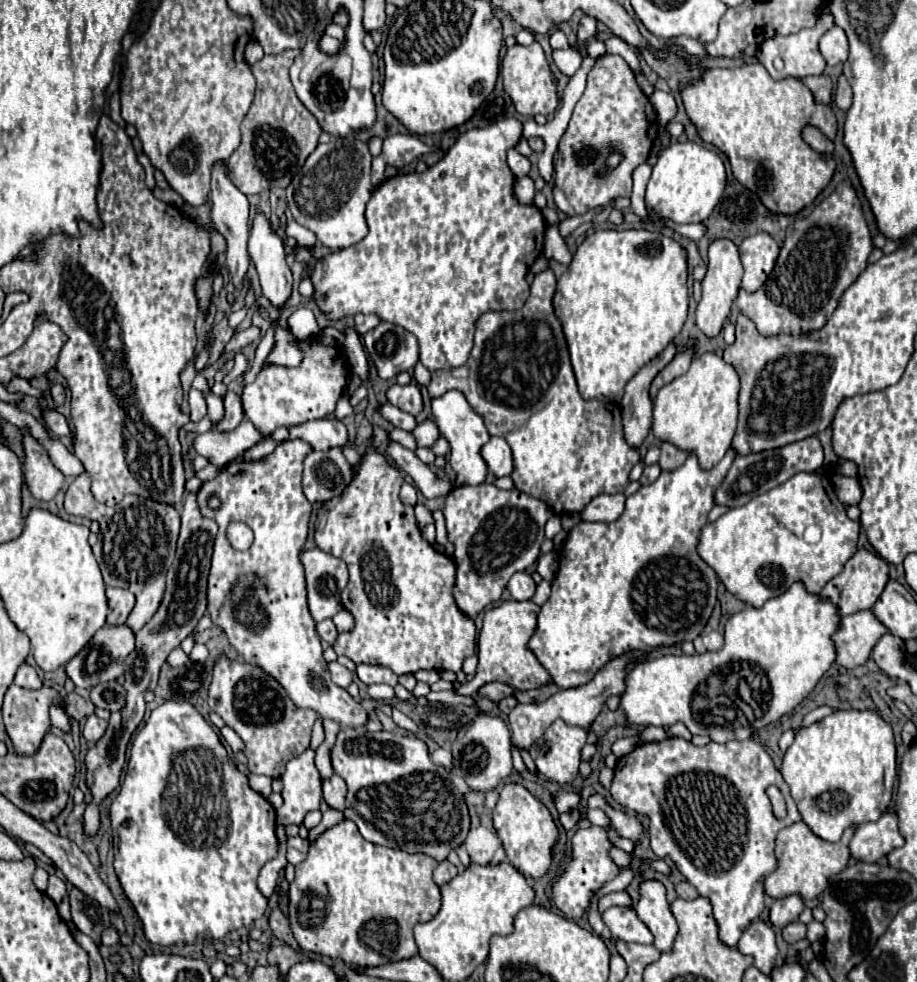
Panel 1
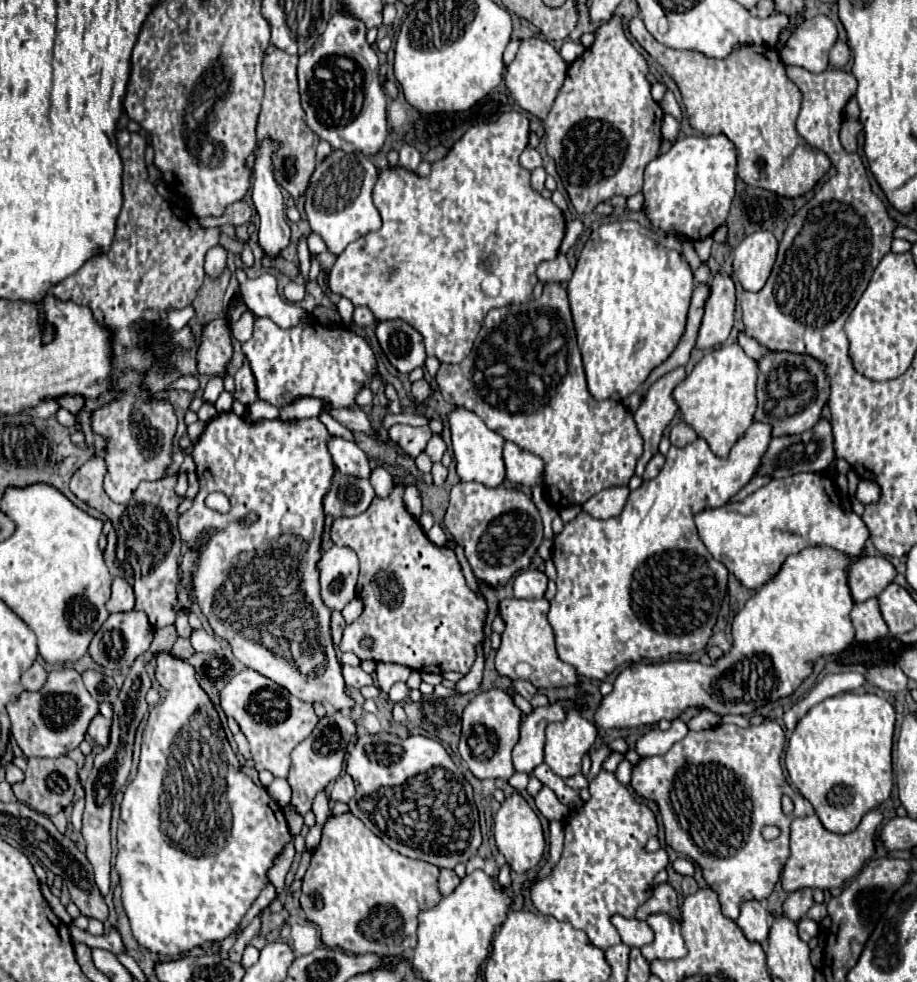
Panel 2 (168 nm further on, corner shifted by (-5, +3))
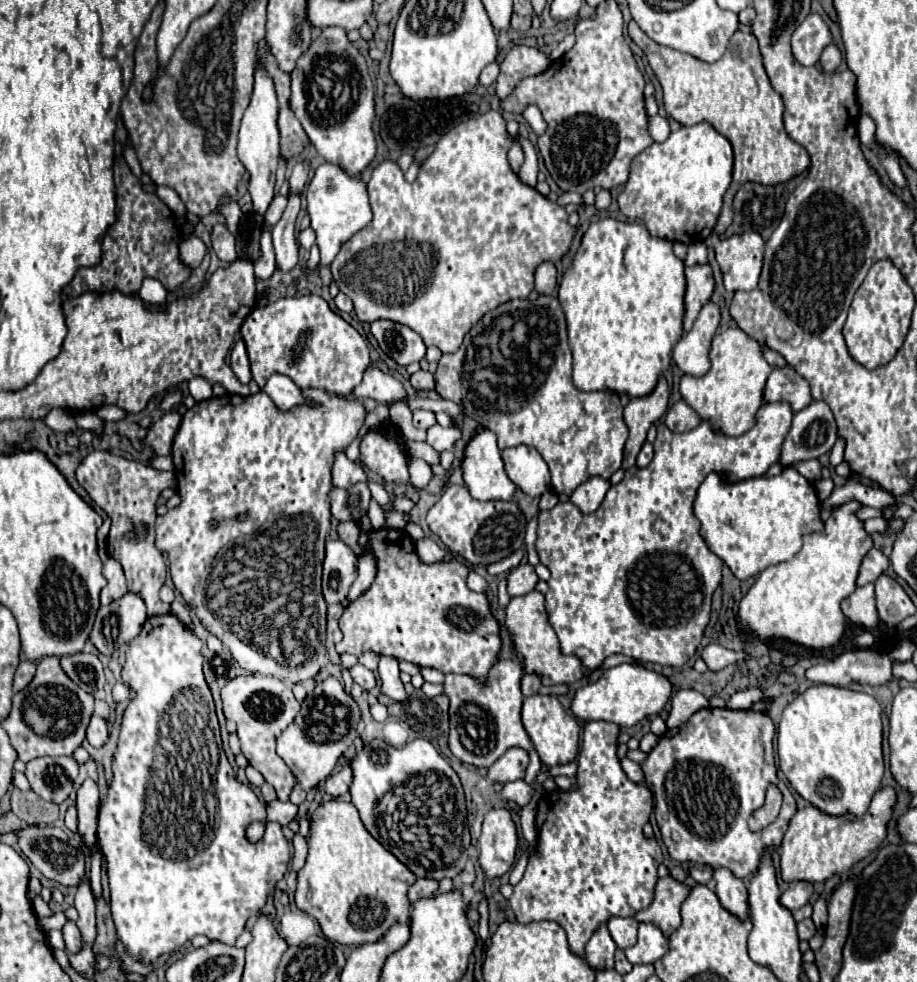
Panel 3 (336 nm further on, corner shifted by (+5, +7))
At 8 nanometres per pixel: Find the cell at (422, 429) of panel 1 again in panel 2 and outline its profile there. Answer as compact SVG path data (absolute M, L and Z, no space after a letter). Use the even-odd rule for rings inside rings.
M434 434L434 436L430 438L430 442L428 442L428 446L426 446L426 450L424 450L424 452L426 452L434 462L438 462L438 460L442 458L444 450L446 450L444 440L442 440L438 434Z

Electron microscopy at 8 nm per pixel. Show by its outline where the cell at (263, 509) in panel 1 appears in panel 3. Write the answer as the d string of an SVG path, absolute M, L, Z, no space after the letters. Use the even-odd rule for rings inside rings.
M304 388L302 394L306 398L306 404L300 404L300 406L290 408L286 412L276 408L276 404L272 400L268 400L268 396L264 392L258 392L258 394L252 394L252 396L224 394L224 396L212 396L208 400L196 402L182 416L182 422L180 422L178 432L176 432L174 442L172 442L176 488L178 488L178 494L180 494L182 502L156 520L156 546L158 546L158 550L168 554L170 576L174 580L174 586L182 594L184 602L196 612L202 626L208 632L212 632L214 636L218 636L228 646L234 660L242 668L246 668L250 672L274 676L278 680L288 680L288 682L304 682L304 680L314 678L318 674L320 666L326 662L326 648L324 648L324 640L326 640L326 602L324 602L324 596L322 596L320 578L322 578L322 562L324 562L324 542L326 542L326 536L330 532L330 504L328 504L328 496L330 496L330 490L332 490L330 472L332 472L332 460L334 460L336 452L344 452L356 440L358 430L362 428L364 418L366 418L366 408L356 398L350 400L350 398L334 394L334 400L328 400L328 396L320 396L320 394L328 394L328 392L318 390L318 388ZM256 636L264 638L268 646L274 646L278 650L266 650L264 646L254 648L254 638ZM298 650L312 652L312 654L306 654L304 664L294 664L296 662L294 652L298 652Z

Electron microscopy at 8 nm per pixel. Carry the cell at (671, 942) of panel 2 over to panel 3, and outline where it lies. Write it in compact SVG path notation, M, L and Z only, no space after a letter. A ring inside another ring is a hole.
M640 924L638 942L624 950L630 964L654 964L668 952L668 938L654 924Z

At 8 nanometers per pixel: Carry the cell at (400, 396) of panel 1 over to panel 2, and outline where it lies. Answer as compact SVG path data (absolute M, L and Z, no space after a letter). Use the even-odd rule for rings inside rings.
M418 380L412 384L412 396L416 402L424 402L430 396L430 384L426 380Z

